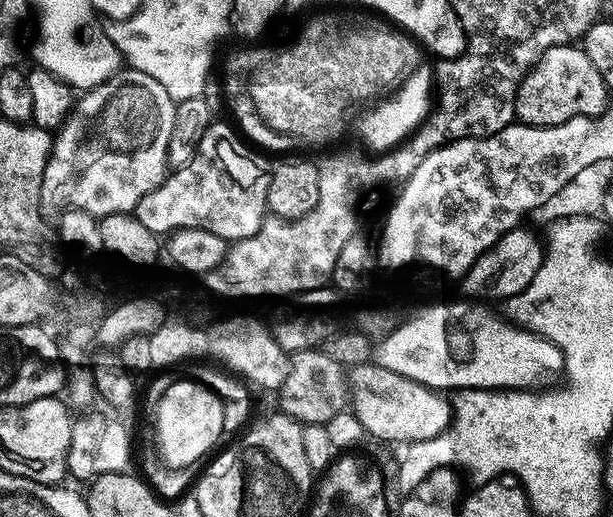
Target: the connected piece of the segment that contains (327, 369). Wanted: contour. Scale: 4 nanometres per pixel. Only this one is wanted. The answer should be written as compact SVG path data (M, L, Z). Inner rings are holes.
M320 348L304 349L289 358L287 379L279 390L280 412L294 417L302 425L326 425L331 415L339 415L347 409L347 373L339 363L322 353Z

